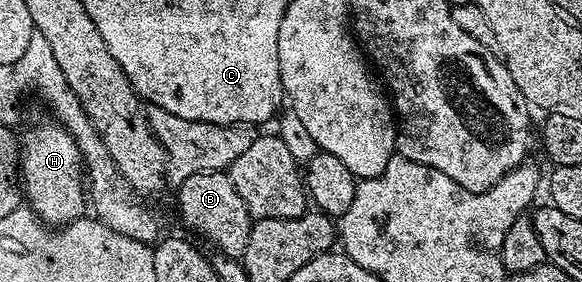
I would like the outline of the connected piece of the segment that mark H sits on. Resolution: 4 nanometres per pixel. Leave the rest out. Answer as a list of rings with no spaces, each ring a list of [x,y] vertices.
[[[49,122],[23,134],[21,178],[33,211],[44,223],[64,226],[80,219],[87,208],[83,163],[74,138],[59,123]]]

